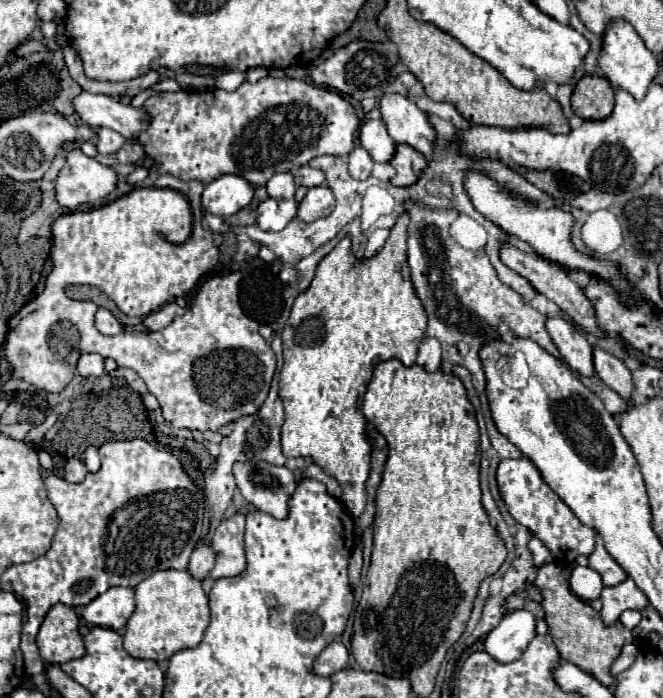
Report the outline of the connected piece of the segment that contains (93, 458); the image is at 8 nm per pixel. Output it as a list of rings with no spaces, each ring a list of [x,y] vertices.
[[[88,447],[88,449],[86,449],[86,459],[84,459],[84,463],[86,463],[86,469],[88,469],[90,473],[98,471],[98,467],[100,467],[100,457],[98,457],[98,449],[96,449],[96,447]]]

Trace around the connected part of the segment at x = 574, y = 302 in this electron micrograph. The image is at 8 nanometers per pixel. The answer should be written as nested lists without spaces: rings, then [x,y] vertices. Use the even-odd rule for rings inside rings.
[[[500,243],[500,259],[502,259],[504,265],[508,265],[508,267],[514,269],[516,273],[520,273],[524,279],[528,279],[528,283],[530,283],[538,293],[546,295],[546,297],[548,297],[550,301],[554,301],[564,313],[568,313],[568,315],[574,319],[574,323],[578,323],[580,327],[584,327],[584,329],[586,329],[588,333],[592,333],[592,335],[598,335],[598,337],[604,335],[602,329],[600,329],[598,323],[596,323],[592,303],[586,299],[582,287],[580,287],[578,283],[574,283],[574,281],[568,277],[568,273],[566,273],[564,269],[560,269],[558,265],[548,263],[546,259],[542,259],[542,257],[538,257],[538,255],[524,253],[522,249],[518,249],[518,247],[512,245],[512,243]]]

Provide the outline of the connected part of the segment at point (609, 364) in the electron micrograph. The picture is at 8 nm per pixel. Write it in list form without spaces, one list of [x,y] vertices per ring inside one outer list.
[[[596,347],[594,349],[594,369],[596,369],[596,375],[608,387],[612,387],[624,399],[630,399],[630,395],[634,391],[632,373],[626,369],[626,365],[618,357],[614,357],[608,351],[602,351],[602,349]]]

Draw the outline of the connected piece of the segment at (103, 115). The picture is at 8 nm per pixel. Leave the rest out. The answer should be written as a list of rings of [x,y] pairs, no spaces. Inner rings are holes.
[[[82,91],[74,99],[74,109],[90,127],[108,127],[126,139],[138,139],[150,123],[150,115],[142,107],[116,101],[108,95],[94,95]]]

